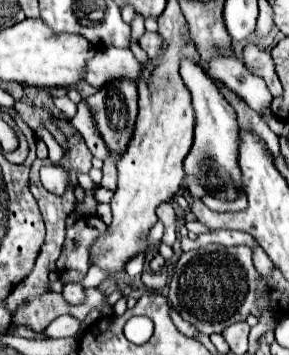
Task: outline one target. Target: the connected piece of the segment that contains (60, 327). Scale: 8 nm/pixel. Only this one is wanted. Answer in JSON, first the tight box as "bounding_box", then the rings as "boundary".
{"bounding_box":[44,315,84,337],"boundary":[[[62,315],[44,331],[48,337],[76,337],[84,329],[84,323],[72,315]]]}

